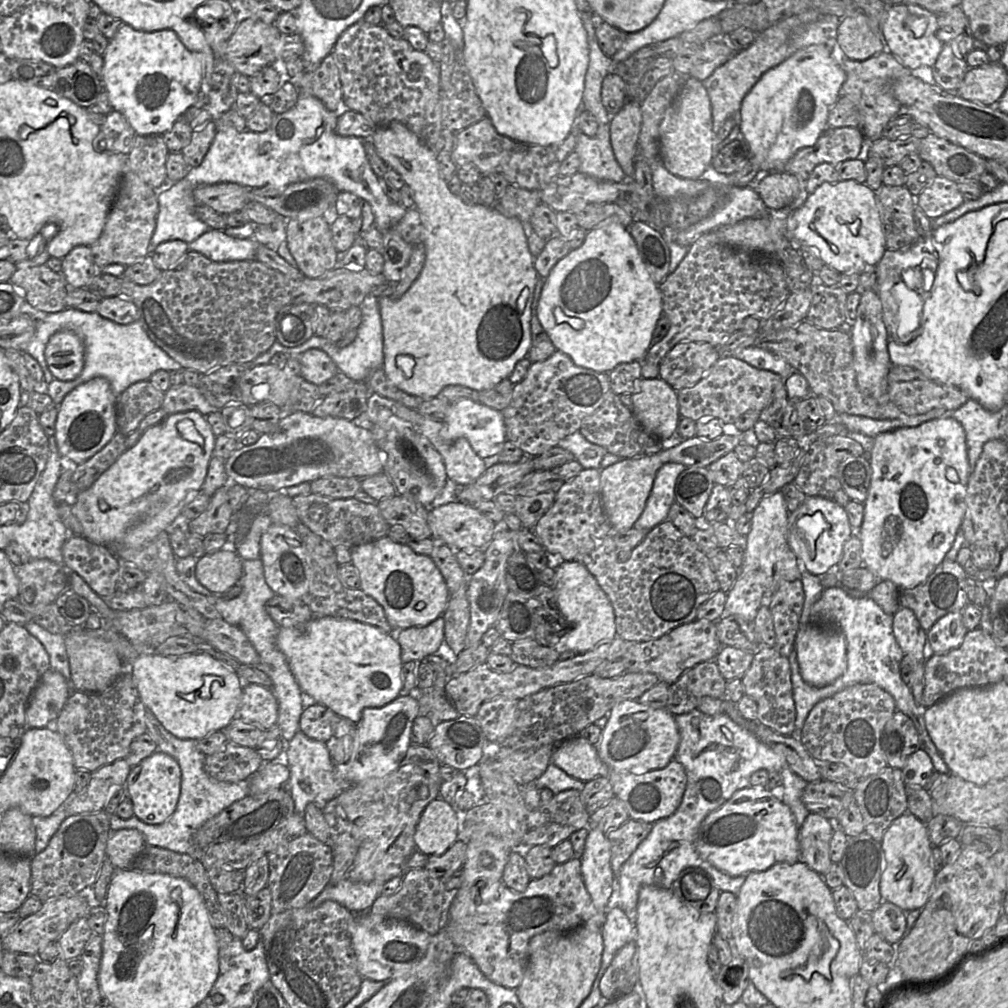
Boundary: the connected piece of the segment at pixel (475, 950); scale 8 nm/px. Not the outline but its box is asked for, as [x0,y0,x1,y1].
[447,858,606,990]

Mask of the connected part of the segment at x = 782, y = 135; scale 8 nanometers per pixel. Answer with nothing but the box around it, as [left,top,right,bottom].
[739,45,846,173]

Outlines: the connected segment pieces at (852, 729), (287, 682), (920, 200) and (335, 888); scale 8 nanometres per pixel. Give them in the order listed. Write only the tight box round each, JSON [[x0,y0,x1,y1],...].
[[799,684,897,779],[176,554,316,743],[915,175,965,219],[307,879,383,914]]

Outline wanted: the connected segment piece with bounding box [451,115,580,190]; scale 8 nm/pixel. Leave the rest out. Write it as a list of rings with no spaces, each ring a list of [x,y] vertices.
[[[578,115],[571,132],[562,142],[549,146],[529,145],[500,135],[488,116],[473,125],[455,133],[455,145],[451,152],[453,162],[458,166],[473,163],[481,175],[502,174],[511,185],[527,190],[542,190],[559,176],[564,159],[574,151],[577,141]]]

